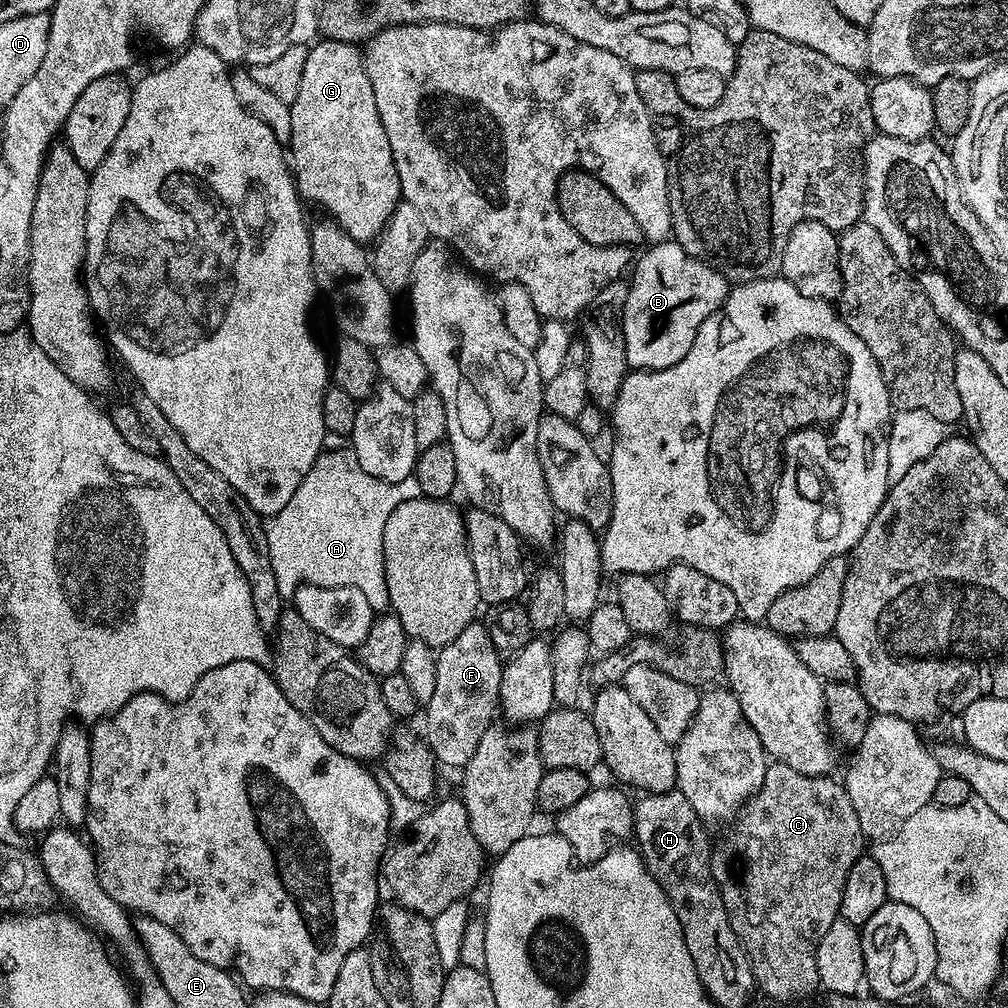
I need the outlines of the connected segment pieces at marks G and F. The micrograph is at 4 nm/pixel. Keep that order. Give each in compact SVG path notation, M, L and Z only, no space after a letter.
M317 39L308 48L302 86L290 107L290 167L301 201L321 204L350 238L375 241L402 197L361 49L346 42Z
M472 621L458 634L457 638L439 649L436 655L434 694L426 703L428 713L424 716L424 732L422 736L427 741L428 748L435 759L448 768L463 769L464 765L474 758L474 750L478 750L478 742L482 742L482 734L491 728L497 715L500 703L501 674L503 663L501 655L490 642L487 627L479 621Z

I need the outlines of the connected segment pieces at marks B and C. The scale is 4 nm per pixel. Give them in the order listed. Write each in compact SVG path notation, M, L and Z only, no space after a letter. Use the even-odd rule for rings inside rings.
M672 238L648 246L634 268L635 264L624 303L626 358L629 369L657 372L686 358L702 322L723 309L730 284L711 265L686 254Z
M772 762L768 765L765 781L762 782L761 788L747 800L731 828L732 833L717 848L713 847L710 852L712 877L716 880L716 887L720 890L720 897L724 903L730 926L740 940L740 945L744 947L744 953L748 955L749 962L752 963L757 989L761 993L764 991L770 999L777 1000L780 1004L792 1004L795 1000L804 1000L807 996L814 995L820 988L816 947L822 934L826 934L826 930L830 930L832 923L839 917L842 890L846 886L846 874L850 874L850 866L854 866L854 862L858 862L858 858L866 848L866 837L858 822L858 814L854 814L854 806L850 802L848 791L844 788L843 783L836 781L835 784L828 776L803 776L798 774L798 770L790 770L790 766Z

